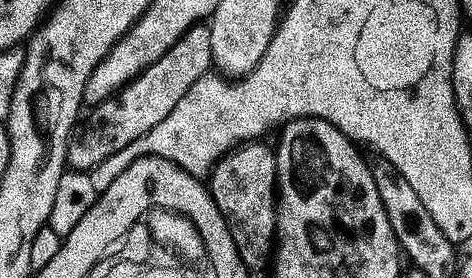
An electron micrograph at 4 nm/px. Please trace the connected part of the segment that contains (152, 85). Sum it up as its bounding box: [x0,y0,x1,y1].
[68,25,216,173]

